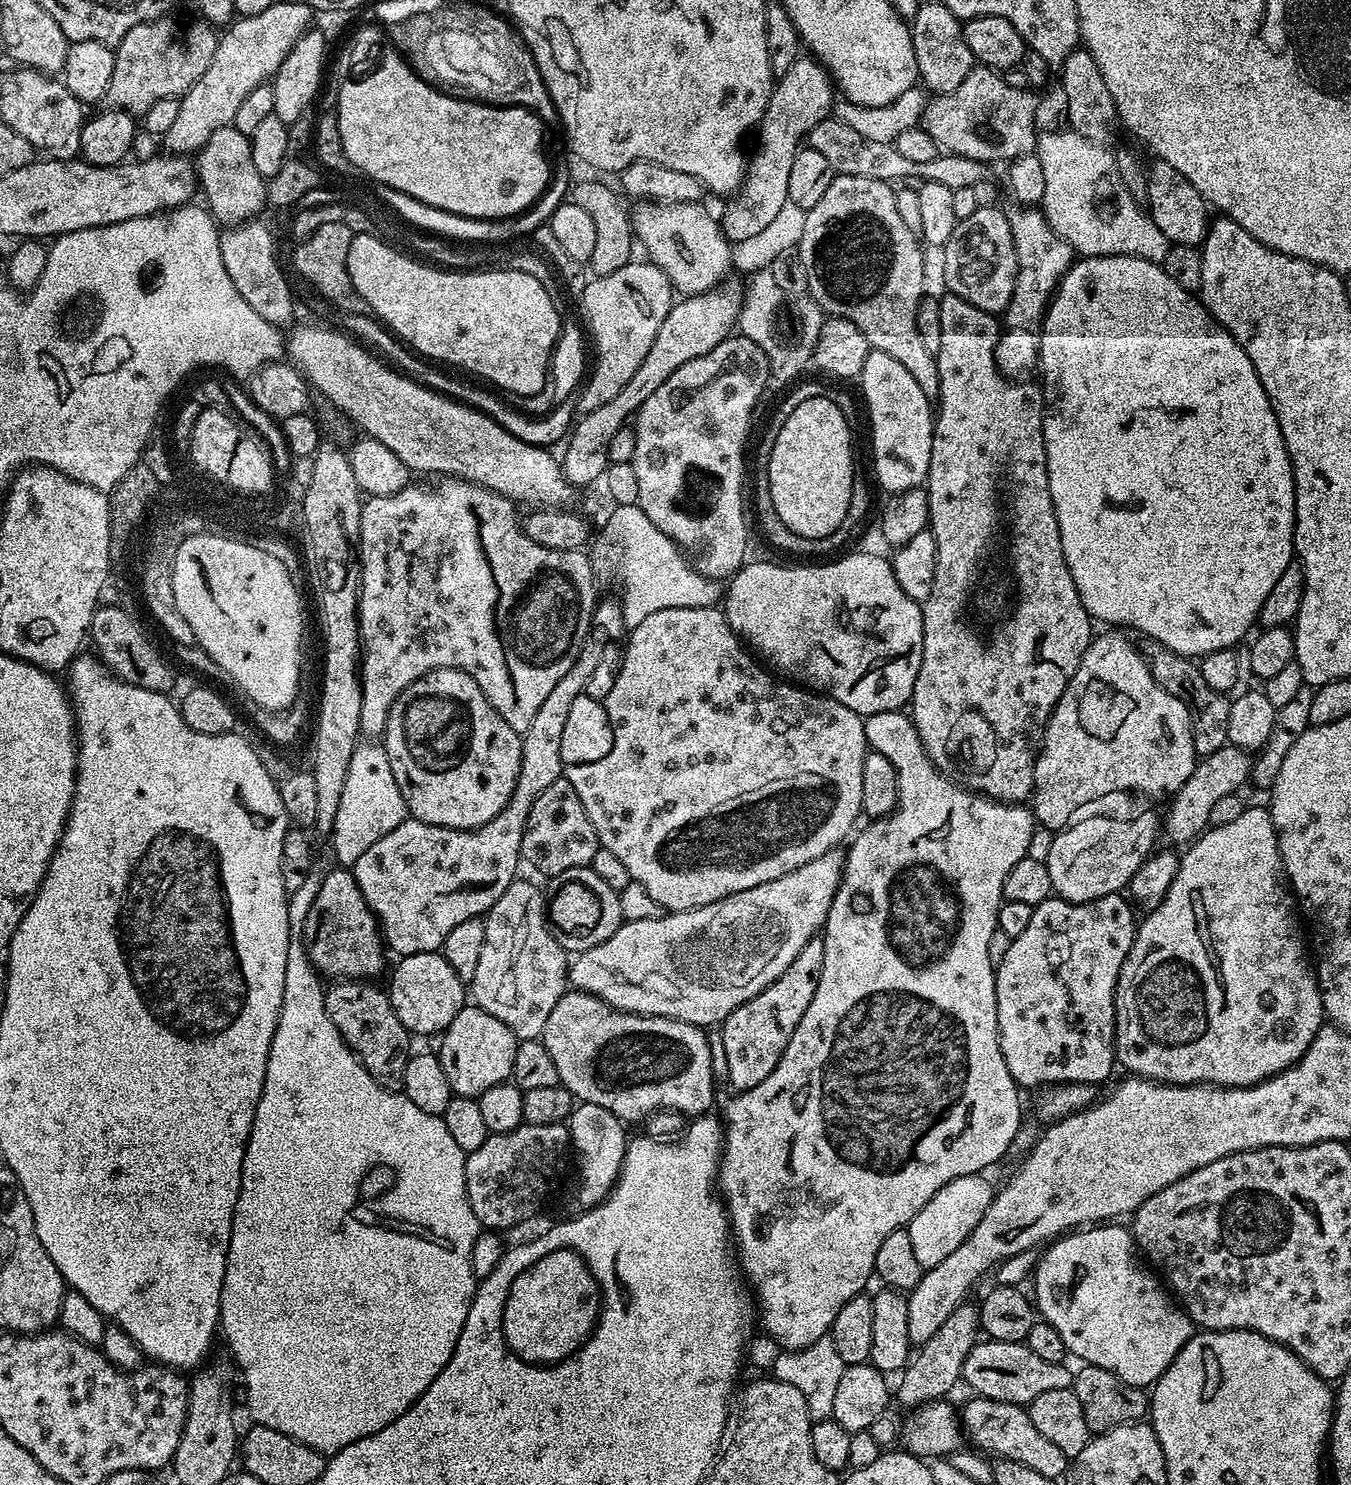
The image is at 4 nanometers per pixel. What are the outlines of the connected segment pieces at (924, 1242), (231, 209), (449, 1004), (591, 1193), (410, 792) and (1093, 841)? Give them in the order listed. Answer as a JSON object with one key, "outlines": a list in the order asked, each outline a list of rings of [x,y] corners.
{"outlines":[[[[977,1174],[946,1182],[946,1186],[942,1186],[942,1190],[938,1190],[938,1194],[934,1194],[934,1198],[930,1198],[930,1202],[926,1202],[926,1206],[922,1206],[918,1214],[914,1214],[907,1229],[921,1269],[927,1270],[938,1266],[942,1258],[954,1254],[954,1250],[958,1250],[958,1246],[966,1242],[974,1226],[982,1222],[982,1214],[986,1214],[994,1195],[994,1187],[992,1188],[986,1177],[987,1175]]],[[[231,126],[214,130],[198,153],[198,188],[208,199],[206,207],[217,225],[235,226],[255,221],[268,204],[266,177],[254,170],[248,138]]],[[[423,952],[399,957],[392,981],[386,985],[388,1001],[409,1033],[432,1036],[443,1033],[466,1006],[466,984],[454,974],[454,966],[440,952]]],[[[577,1103],[573,1107],[572,1115],[566,1121],[568,1125],[568,1135],[570,1137],[570,1148],[576,1156],[576,1204],[577,1209],[587,1210],[608,1199],[612,1188],[616,1185],[616,1180],[621,1174],[624,1166],[624,1155],[628,1149],[629,1137],[624,1136],[625,1125],[610,1110],[602,1110],[602,1106],[593,1104]]],[[[435,668],[432,672],[427,672],[425,676],[414,681],[392,703],[392,709],[386,718],[386,726],[382,733],[382,743],[390,758],[390,770],[394,774],[394,782],[398,782],[398,789],[402,790],[402,798],[408,807],[408,816],[413,820],[421,820],[427,824],[446,826],[447,828],[480,828],[486,822],[494,819],[504,809],[506,802],[510,802],[510,798],[514,794],[514,786],[518,782],[520,763],[522,762],[521,739],[521,733],[515,732],[506,722],[506,718],[502,718],[502,714],[498,714],[498,710],[494,710],[494,706],[490,706],[486,694],[482,694],[482,686],[478,686],[478,682],[474,682],[474,678],[470,678],[470,674],[457,668]]],[[[1107,814],[1079,820],[1059,829],[1048,848],[1046,863],[1053,893],[1072,904],[1088,904],[1103,896],[1123,893],[1157,847],[1156,832],[1158,836],[1162,828],[1161,817],[1144,816],[1144,820],[1136,820],[1132,828],[1128,828],[1128,824],[1112,824]]]]}

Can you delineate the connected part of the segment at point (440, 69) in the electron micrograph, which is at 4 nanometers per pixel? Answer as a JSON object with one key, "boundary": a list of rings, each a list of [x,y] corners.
{"boundary":[[[416,17],[410,18],[404,24],[391,25],[390,39],[412,67],[412,71],[429,84],[449,94],[471,98],[481,104],[527,108],[529,112],[536,113],[545,125],[557,123],[556,107],[546,90],[544,79],[540,77],[540,72],[532,72],[532,64],[528,64],[529,56],[524,56],[527,48],[522,52],[504,52],[504,43],[492,44],[492,36],[488,36],[488,32],[456,32],[456,28],[444,28],[444,32],[436,32],[436,36],[432,36],[432,40],[428,40],[428,44],[420,48],[420,20]]]}

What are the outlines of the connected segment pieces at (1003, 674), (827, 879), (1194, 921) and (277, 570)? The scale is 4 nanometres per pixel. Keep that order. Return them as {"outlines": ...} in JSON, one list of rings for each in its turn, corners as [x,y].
{"outlines":[[[[944,294],[944,296],[943,296],[943,295],[941,295],[941,296],[940,296],[940,297],[939,297],[939,301],[940,301],[940,313],[941,313],[941,314],[942,314],[942,346],[938,346],[938,350],[937,350],[937,351],[936,351],[936,352],[935,352],[935,353],[936,353],[936,365],[937,365],[937,366],[938,366],[938,374],[939,374],[939,375],[940,375],[940,398],[939,398],[939,401],[938,401],[938,407],[937,407],[937,408],[936,408],[936,409],[935,409],[935,412],[934,412],[934,423],[933,423],[933,425],[932,425],[932,449],[931,449],[931,450],[930,450],[930,466],[929,466],[929,467],[928,467],[928,478],[927,478],[927,481],[926,481],[926,491],[927,491],[927,493],[928,493],[928,523],[929,523],[929,525],[930,525],[930,530],[931,530],[931,532],[932,532],[932,533],[933,533],[933,534],[934,534],[934,540],[935,540],[935,541],[936,541],[936,542],[938,542],[938,566],[936,566],[936,567],[935,567],[935,568],[934,568],[934,586],[933,586],[933,587],[932,587],[932,589],[931,589],[931,590],[930,590],[930,598],[929,598],[929,599],[928,599],[928,600],[925,600],[925,601],[923,601],[923,604],[922,604],[922,607],[923,607],[923,610],[924,610],[924,641],[923,641],[923,642],[922,642],[922,666],[918,666],[918,678],[914,678],[914,690],[913,690],[913,691],[912,691],[912,699],[911,699],[911,701],[910,701],[910,715],[911,715],[911,717],[912,717],[912,721],[913,721],[913,722],[914,722],[914,726],[915,726],[915,727],[916,727],[916,729],[917,729],[917,730],[918,730],[918,734],[919,734],[919,735],[920,735],[920,737],[921,737],[921,738],[922,738],[922,744],[923,744],[923,746],[924,746],[924,749],[926,749],[926,751],[927,751],[927,752],[928,752],[928,756],[929,756],[929,758],[931,758],[931,760],[932,760],[932,761],[933,761],[933,762],[934,762],[934,766],[935,766],[935,767],[936,767],[936,769],[937,769],[937,770],[938,770],[938,771],[939,771],[939,772],[942,772],[942,773],[944,773],[944,775],[945,775],[945,776],[947,776],[947,777],[949,777],[949,778],[955,778],[955,779],[956,779],[956,780],[957,780],[957,781],[959,781],[959,783],[960,783],[960,784],[961,784],[961,785],[963,785],[963,787],[965,787],[965,788],[967,788],[967,789],[969,789],[969,790],[971,790],[971,791],[973,791],[973,792],[978,792],[978,793],[981,793],[981,794],[983,794],[983,795],[985,795],[985,796],[989,796],[989,798],[991,798],[991,800],[998,800],[998,801],[1000,801],[1000,803],[1002,803],[1002,804],[1019,804],[1019,803],[1021,803],[1021,802],[1024,802],[1024,801],[1027,801],[1027,800],[1028,800],[1028,799],[1029,799],[1029,797],[1031,797],[1031,794],[1032,794],[1032,783],[1033,783],[1033,782],[1034,782],[1034,766],[1035,766],[1035,765],[1036,765],[1036,757],[1037,757],[1037,755],[1038,755],[1038,752],[1037,752],[1037,749],[1036,749],[1036,748],[1035,748],[1035,747],[1034,747],[1034,746],[1036,746],[1036,745],[1039,745],[1039,744],[1040,744],[1040,743],[1041,743],[1041,741],[1043,741],[1043,739],[1044,739],[1044,728],[1045,728],[1045,727],[1046,727],[1046,725],[1048,725],[1048,720],[1049,720],[1049,719],[1050,719],[1050,718],[1051,718],[1051,716],[1052,716],[1052,712],[1053,712],[1053,710],[1055,710],[1055,709],[1056,709],[1056,703],[1058,703],[1058,701],[1060,701],[1060,699],[1061,699],[1061,698],[1062,698],[1062,694],[1063,694],[1063,693],[1064,693],[1064,691],[1065,691],[1065,690],[1066,690],[1066,686],[1067,686],[1067,685],[1068,685],[1068,683],[1069,683],[1069,682],[1070,682],[1070,678],[1074,678],[1074,674],[1075,674],[1075,673],[1076,673],[1076,671],[1077,671],[1077,670],[1078,670],[1078,666],[1079,666],[1079,665],[1080,665],[1080,663],[1081,663],[1081,662],[1082,662],[1082,658],[1083,658],[1083,657],[1084,657],[1084,655],[1085,655],[1085,654],[1087,654],[1087,652],[1088,652],[1088,645],[1089,645],[1089,644],[1091,644],[1091,643],[1092,643],[1092,641],[1093,641],[1093,639],[1094,639],[1094,631],[1093,631],[1093,632],[1092,632],[1092,627],[1094,627],[1094,621],[1093,621],[1093,619],[1092,619],[1092,617],[1091,617],[1091,616],[1089,616],[1089,615],[1088,615],[1088,611],[1087,611],[1087,610],[1086,610],[1086,606],[1082,606],[1082,598],[1081,598],[1081,597],[1080,597],[1080,595],[1079,595],[1079,594],[1078,594],[1078,590],[1077,590],[1077,589],[1076,589],[1076,587],[1075,587],[1075,586],[1074,586],[1074,578],[1070,578],[1070,570],[1069,570],[1069,569],[1068,569],[1068,567],[1067,567],[1067,566],[1066,566],[1066,558],[1065,558],[1065,557],[1064,557],[1064,555],[1063,555],[1063,554],[1062,554],[1062,538],[1061,538],[1061,537],[1060,537],[1060,535],[1059,535],[1059,534],[1058,534],[1058,518],[1057,518],[1057,517],[1056,517],[1056,515],[1055,515],[1055,514],[1054,514],[1054,502],[1053,502],[1053,501],[1052,501],[1052,499],[1051,499],[1051,498],[1050,498],[1050,482],[1049,482],[1049,481],[1048,481],[1048,463],[1047,463],[1047,462],[1046,462],[1046,446],[1045,446],[1045,445],[1044,445],[1044,394],[1043,394],[1043,391],[1042,391],[1042,388],[1041,388],[1041,385],[1040,385],[1040,384],[1039,384],[1039,383],[1036,383],[1036,384],[1020,384],[1020,383],[1024,383],[1024,382],[1017,382],[1017,381],[1016,381],[1016,380],[1015,380],[1015,379],[1012,379],[1012,378],[1009,378],[1009,377],[1007,377],[1007,376],[1005,376],[1005,375],[1004,375],[1004,373],[1003,373],[1003,372],[1001,372],[1001,371],[1000,371],[1000,367],[999,367],[999,366],[998,366],[998,365],[996,365],[996,343],[997,343],[997,342],[999,342],[999,340],[1000,340],[1000,334],[1001,334],[1001,331],[1002,331],[1002,324],[1001,324],[1001,321],[1000,321],[1000,320],[999,320],[999,319],[997,319],[997,317],[996,317],[996,316],[995,316],[995,315],[993,315],[993,313],[990,313],[990,312],[987,312],[987,311],[986,311],[986,310],[978,310],[978,306],[974,306],[974,305],[973,305],[973,304],[971,304],[971,303],[970,303],[970,302],[966,302],[966,301],[965,301],[965,300],[963,300],[963,299],[962,299],[962,298],[958,298],[958,297],[957,297],[957,296],[953,296],[953,295],[951,295],[951,294]]],[[[835,847],[826,854],[822,854],[822,858],[814,858],[814,862],[806,862],[806,866],[802,866],[790,874],[782,874],[782,878],[774,878],[774,882],[762,882],[762,886],[750,886],[750,890],[730,894],[713,904],[707,904],[689,912],[668,912],[660,920],[647,920],[646,922],[629,920],[621,923],[620,929],[614,934],[610,934],[610,938],[606,938],[606,942],[579,953],[571,961],[568,970],[569,985],[575,991],[605,1000],[611,1008],[621,1008],[623,1012],[637,1012],[643,1016],[665,1016],[701,1026],[723,1025],[727,1016],[738,1006],[742,1006],[742,1002],[750,1002],[750,998],[762,994],[762,990],[766,990],[766,986],[773,984],[788,969],[790,962],[794,962],[794,958],[798,958],[798,954],[806,946],[806,942],[810,942],[810,938],[817,936],[823,929],[824,923],[828,921],[830,906],[834,902],[834,894],[844,876],[844,858],[845,853],[839,847]]],[[[1267,807],[1248,808],[1217,828],[1209,827],[1191,841],[1183,849],[1178,874],[1174,874],[1174,882],[1170,882],[1166,898],[1145,916],[1148,917],[1139,921],[1134,946],[1130,946],[1130,954],[1126,954],[1122,962],[1116,983],[1116,1058],[1121,1069],[1129,1068],[1133,1077],[1157,1080],[1159,1084],[1210,1084],[1217,1088],[1249,1088],[1277,1076],[1300,1061],[1325,1023],[1324,997],[1306,947],[1306,936],[1294,903],[1294,893],[1284,875],[1278,838],[1271,811]]],[[[200,530],[198,534],[189,534],[174,549],[174,555],[171,557],[173,566],[173,588],[174,599],[177,603],[177,612],[182,614],[190,624],[193,630],[195,643],[199,645],[202,651],[222,666],[229,674],[230,681],[233,685],[240,684],[240,688],[253,700],[252,704],[257,708],[269,708],[270,710],[282,711],[284,708],[290,707],[299,694],[299,680],[302,669],[302,661],[300,662],[300,647],[304,644],[304,608],[300,605],[300,592],[296,589],[297,581],[286,570],[286,566],[282,566],[282,562],[278,562],[278,558],[274,558],[274,554],[266,554],[266,550],[262,550],[259,543],[248,545],[246,542],[231,540],[218,536],[212,531]]]]}

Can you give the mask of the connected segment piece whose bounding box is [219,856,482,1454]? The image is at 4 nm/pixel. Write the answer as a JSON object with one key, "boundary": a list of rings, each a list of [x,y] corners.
{"boundary":[[[322,856],[316,859],[315,857],[305,881],[298,886],[297,891],[289,893],[287,904],[288,944],[286,950],[286,986],[282,986],[282,1010],[278,1018],[278,1026],[274,1030],[274,1038],[270,1042],[270,1054],[266,1062],[266,1078],[262,1086],[262,1098],[258,1098],[258,1110],[254,1114],[254,1122],[248,1135],[248,1145],[242,1158],[240,1193],[238,1194],[238,1202],[236,1203],[234,1218],[232,1219],[232,1233],[230,1234],[230,1246],[228,1247],[228,1265],[226,1266],[224,1285],[222,1286],[222,1298],[220,1299],[219,1327],[222,1329],[222,1336],[224,1332],[225,1338],[228,1339],[229,1350],[227,1349],[227,1351],[230,1353],[231,1359],[234,1361],[242,1380],[244,1376],[244,1384],[248,1387],[248,1412],[253,1416],[251,1419],[270,1430],[278,1430],[278,1434],[286,1434],[290,1438],[294,1438],[314,1450],[325,1454],[335,1454],[342,1451],[346,1446],[350,1446],[370,1434],[378,1434],[378,1430],[390,1426],[390,1422],[397,1420],[425,1392],[430,1386],[430,1382],[434,1382],[434,1378],[438,1378],[438,1374],[442,1374],[442,1370],[450,1362],[450,1358],[454,1354],[454,1346],[458,1342],[458,1334],[462,1334],[462,1326],[466,1326],[466,1314],[470,1314],[470,1302],[476,1297],[478,1277],[472,1272],[472,1251],[474,1250],[474,1242],[479,1238],[482,1231],[482,1225],[478,1222],[478,1218],[470,1206],[470,1198],[466,1194],[466,1166],[464,1165],[466,1153],[460,1149],[458,1142],[454,1142],[450,1130],[446,1130],[446,1122],[443,1116],[426,1114],[423,1110],[418,1110],[418,1106],[414,1106],[414,1102],[410,1102],[410,1098],[406,1098],[403,1091],[391,1092],[390,1089],[382,1087],[378,1082],[374,1082],[374,1078],[370,1078],[366,1066],[362,1066],[362,1062],[352,1053],[350,1046],[345,1044],[344,1037],[336,1029],[334,1022],[330,1022],[330,1014],[326,1014],[326,1006],[324,1005],[326,988],[325,985],[320,985],[322,983],[321,977],[318,975],[315,966],[310,962],[308,952],[304,948],[303,934],[310,907],[314,904],[314,899],[316,899],[318,891],[321,889],[325,874],[331,871],[332,868],[331,859],[328,856],[327,858]]]}

